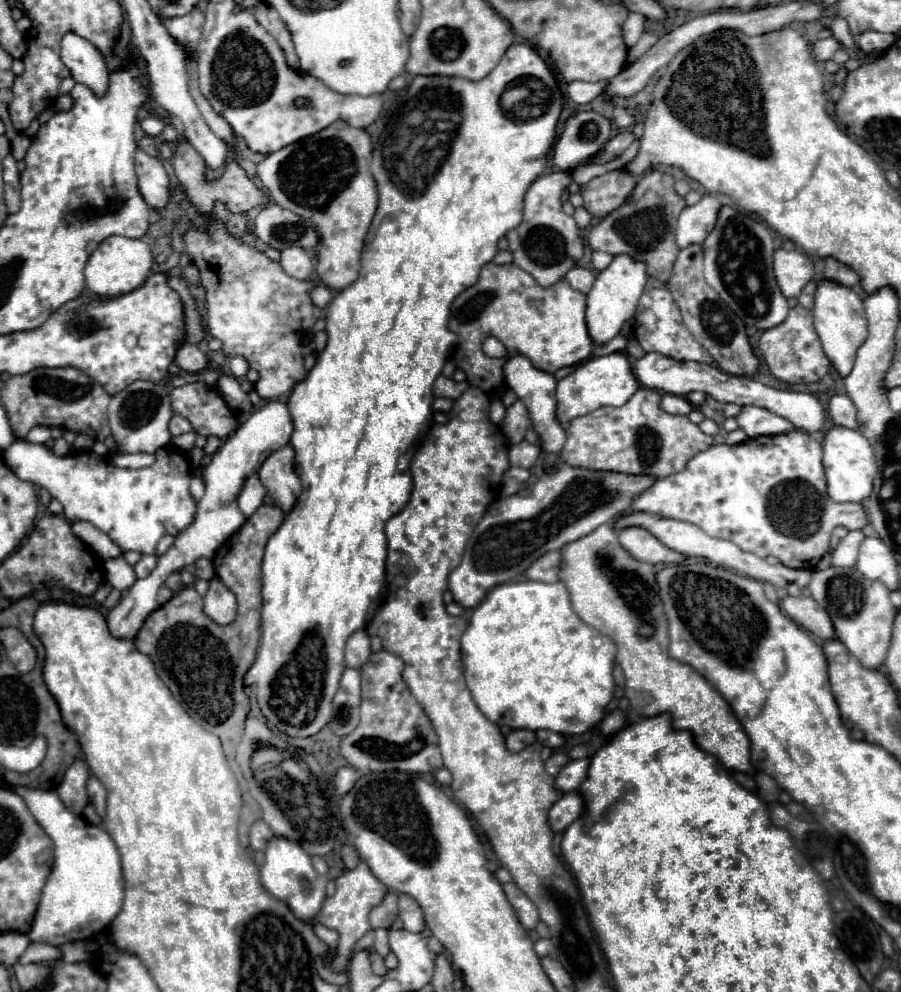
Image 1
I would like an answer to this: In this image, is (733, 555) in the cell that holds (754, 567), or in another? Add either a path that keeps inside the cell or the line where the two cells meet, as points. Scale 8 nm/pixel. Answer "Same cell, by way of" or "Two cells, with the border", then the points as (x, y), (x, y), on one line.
Same cell, by way of (748, 568)

